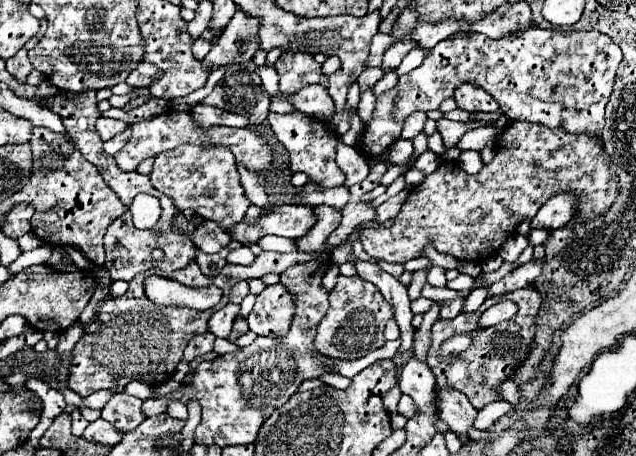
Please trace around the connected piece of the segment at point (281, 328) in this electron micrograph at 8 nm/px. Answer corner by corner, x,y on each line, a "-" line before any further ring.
281,284
267,286
257,296
251,314
247,316
249,330
261,336
281,338
289,332
293,310
295,310
295,300

